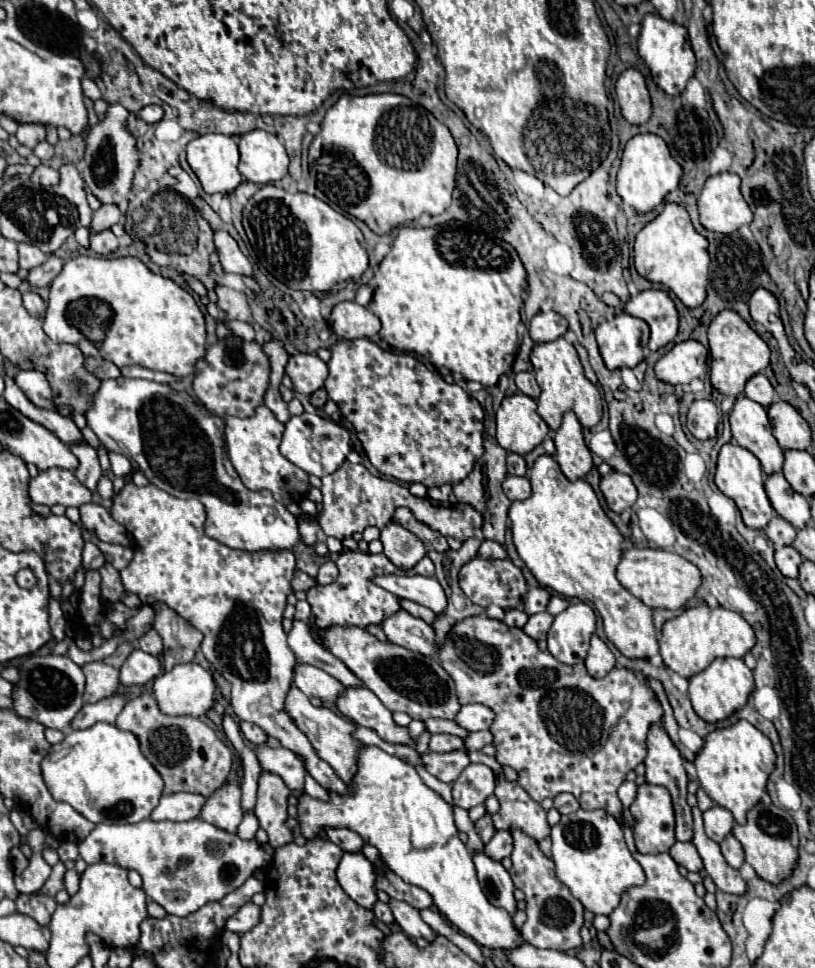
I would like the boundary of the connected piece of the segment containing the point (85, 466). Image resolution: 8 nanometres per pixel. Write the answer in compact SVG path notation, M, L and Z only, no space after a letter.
M78 444L78 446L70 446L72 452L78 456L80 460L80 466L76 470L76 478L92 492L96 494L96 488L98 488L98 482L100 478L104 476L102 474L102 468L100 468L100 462L98 462L98 454L96 450L90 446L90 444Z

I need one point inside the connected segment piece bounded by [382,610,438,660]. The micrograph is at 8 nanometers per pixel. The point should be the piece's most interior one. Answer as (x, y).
(411, 633)

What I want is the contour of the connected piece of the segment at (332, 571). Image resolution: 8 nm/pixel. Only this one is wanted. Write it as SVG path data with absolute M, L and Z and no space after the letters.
M324 562L318 570L318 576L316 576L316 582L318 584L330 584L338 578L338 568L334 562Z

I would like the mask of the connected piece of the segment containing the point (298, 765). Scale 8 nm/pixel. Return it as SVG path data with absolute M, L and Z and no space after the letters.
M256 746L256 756L260 760L260 766L264 770L270 770L278 774L290 790L300 790L304 784L306 768L302 760L286 748L268 748L268 746Z

